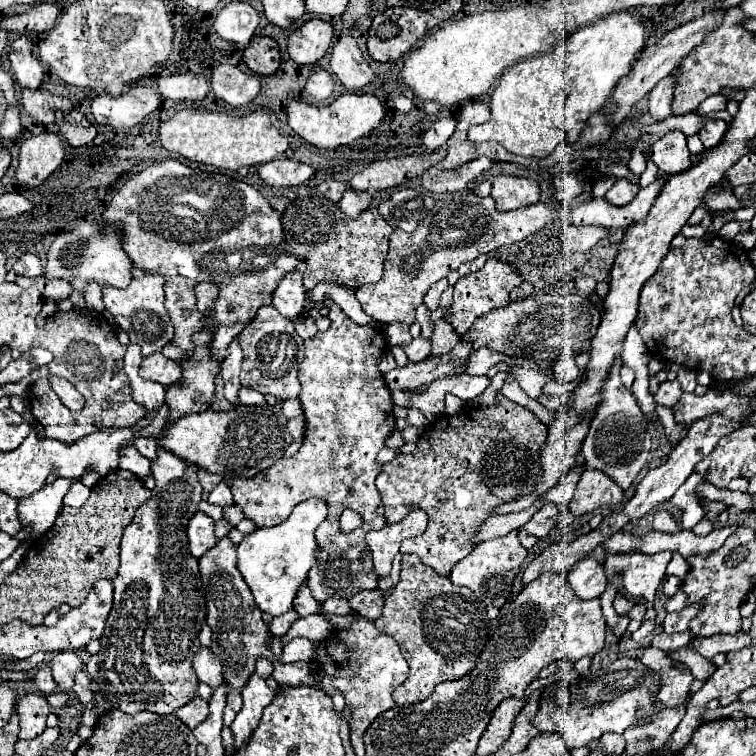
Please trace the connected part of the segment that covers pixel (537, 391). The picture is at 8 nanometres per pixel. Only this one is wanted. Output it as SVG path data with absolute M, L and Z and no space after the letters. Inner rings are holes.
M513 366L509 370L509 374L519 382L519 386L527 392L529 398L539 400L543 396L543 386L551 380L547 374L543 374L541 370L531 370L531 368L523 368L523 366Z

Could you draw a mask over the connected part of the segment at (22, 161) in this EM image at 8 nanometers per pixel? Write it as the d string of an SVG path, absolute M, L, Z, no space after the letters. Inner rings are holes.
M45 132L27 138L19 150L19 166L15 170L17 182L27 188L39 186L59 168L63 156L63 142L57 134Z

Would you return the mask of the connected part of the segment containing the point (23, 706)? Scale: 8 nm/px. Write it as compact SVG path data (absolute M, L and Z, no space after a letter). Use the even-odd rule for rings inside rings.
M31 692L23 694L17 702L17 714L19 714L19 740L33 740L39 734L45 732L47 716L51 708L47 704L47 698L43 694Z

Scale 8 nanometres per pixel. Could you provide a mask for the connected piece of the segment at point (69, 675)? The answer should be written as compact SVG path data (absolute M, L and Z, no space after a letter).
M57 652L51 662L51 672L61 692L71 692L75 686L75 672L83 668L83 660L75 652Z

